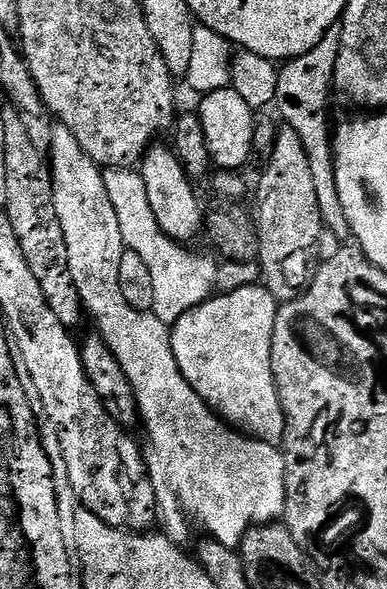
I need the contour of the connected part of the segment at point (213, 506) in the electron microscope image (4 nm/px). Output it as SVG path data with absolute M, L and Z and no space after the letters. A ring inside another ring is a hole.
M58 124L52 125L49 165L51 167L53 204L57 208L57 220L61 220L61 232L65 232L65 248L69 252L71 282L77 284L77 292L79 293L79 299L83 301L84 311L89 315L89 318L95 321L94 329L103 337L105 344L113 352L113 356L117 356L117 364L121 364L121 372L125 372L125 376L135 393L135 403L139 409L138 421L141 423L141 426L143 422L144 428L147 429L147 442L151 445L151 455L148 453L145 461L147 464L147 473L151 475L151 483L155 489L157 518L161 523L162 533L166 534L172 542L187 544L187 541L191 538L191 522L187 518L192 518L204 530L202 533L206 537L213 538L216 542L220 542L226 546L237 548L242 544L244 536L246 536L247 531L252 526L274 523L276 520L282 519L287 513L287 466L283 463L280 447L269 442L262 442L256 438L248 438L246 434L240 434L238 430L228 426L206 402L201 400L201 396L197 396L197 392L193 392L193 388L187 383L185 376L181 376L181 368L177 368L177 360L173 356L173 344L171 343L169 326L162 323L152 312L133 308L129 304L129 300L125 300L125 296L121 296L121 256L125 249L121 234L121 224L117 224L117 212L109 200L109 192L105 188L103 170L89 157L85 152L85 148L81 148L81 144L77 144L77 136L73 136L73 132L69 132L69 128Z

